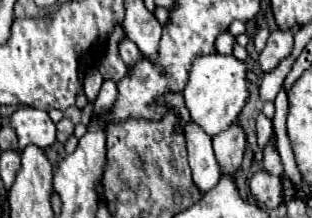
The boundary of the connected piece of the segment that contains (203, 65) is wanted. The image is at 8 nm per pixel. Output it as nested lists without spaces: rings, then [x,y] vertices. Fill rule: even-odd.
[[[207,54],[199,56],[189,72],[189,82],[183,90],[185,104],[189,108],[191,118],[209,134],[215,136],[223,130],[227,130],[233,122],[237,122],[241,110],[245,108],[249,100],[249,88],[247,88],[247,74],[249,74],[249,62],[237,60],[233,54]]]

